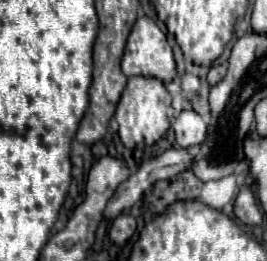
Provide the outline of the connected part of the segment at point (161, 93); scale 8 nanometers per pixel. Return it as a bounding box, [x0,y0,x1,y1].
[114,76,170,150]

